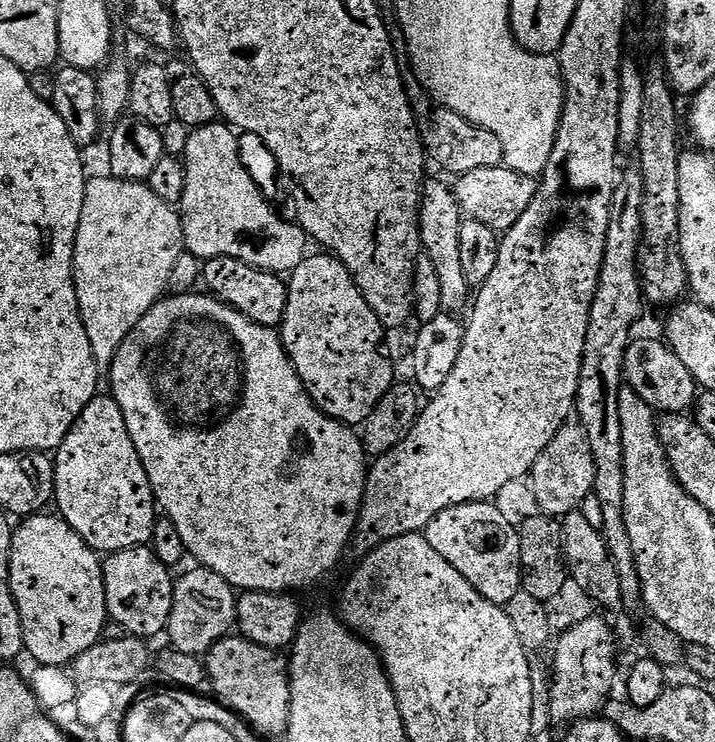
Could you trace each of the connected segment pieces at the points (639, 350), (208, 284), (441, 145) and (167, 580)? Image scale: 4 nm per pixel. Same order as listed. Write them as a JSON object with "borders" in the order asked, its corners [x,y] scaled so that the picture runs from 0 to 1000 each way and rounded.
{"borders":[[[[885,457],[873,472],[871,516],[884,523],[887,531],[892,531],[892,536],[898,536],[898,542],[903,542],[919,557],[961,557],[964,554],[961,550],[966,551],[976,538],[976,519],[972,509],[965,504],[965,499],[959,499],[959,493],[954,493],[954,488],[948,488],[948,482],[940,476],[940,470],[934,468],[933,462],[924,461],[922,457],[919,457],[920,460],[888,458]]],[[[302,345],[297,350],[284,352],[285,363],[280,367],[280,377],[285,381],[284,392],[338,422],[345,431],[385,443],[397,426],[401,402],[399,379],[385,367],[369,367],[352,360],[351,354],[341,352],[340,356],[338,352],[329,345]]],[[[586,117],[571,119],[571,133],[576,136],[576,152],[582,160],[582,174],[593,198],[597,214],[615,226],[642,235],[676,226],[698,226],[703,222],[702,197],[685,175],[659,167],[652,159],[635,154],[635,148],[618,146],[603,129]]],[[[197,736],[159,744],[143,760],[143,819],[150,834],[169,841],[178,856],[197,860],[231,850],[241,815],[242,778],[235,778],[228,757],[210,740]]]]}

